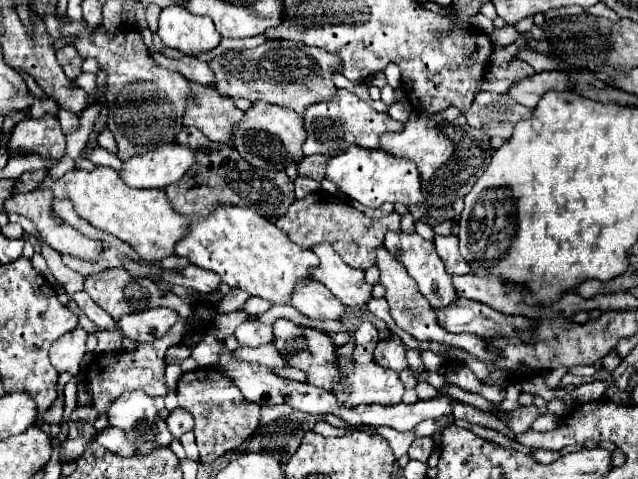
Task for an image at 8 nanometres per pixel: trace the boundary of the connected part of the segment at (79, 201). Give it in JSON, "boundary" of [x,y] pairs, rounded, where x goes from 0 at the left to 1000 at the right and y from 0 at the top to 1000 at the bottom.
{"boundary":[[[149,349],[146,357],[136,353],[111,353],[108,361],[102,361],[92,374],[83,374],[80,365],[74,365],[64,382],[61,382],[64,399],[83,399],[86,415],[108,415],[121,441],[124,453],[136,457],[146,474],[174,486],[177,495],[183,495],[187,503],[199,507],[208,516],[208,524],[215,524],[215,532],[221,532],[224,545],[237,549],[237,545],[252,545],[262,532],[271,532],[271,516],[274,503],[281,503],[287,495],[287,486],[293,486],[293,457],[290,449],[271,441],[268,424],[259,415],[255,395],[208,395],[199,390],[187,378],[183,357],[177,357],[174,349]]]}

